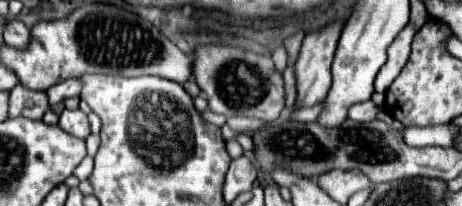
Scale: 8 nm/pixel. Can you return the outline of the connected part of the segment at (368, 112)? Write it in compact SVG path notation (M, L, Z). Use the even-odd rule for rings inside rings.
M368 100L351 106L348 110L348 118L354 122L372 122L381 109L383 105L377 105L372 100Z

